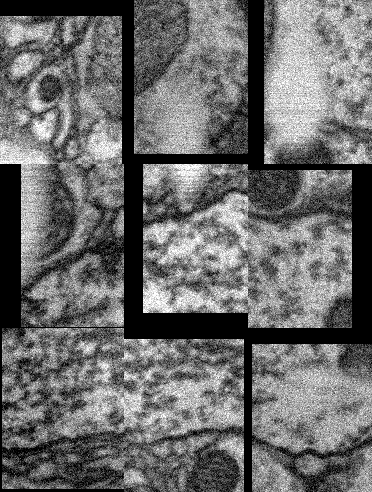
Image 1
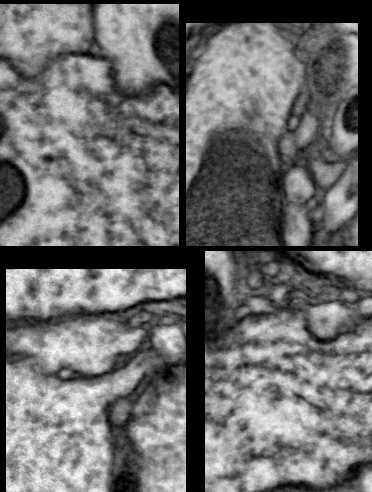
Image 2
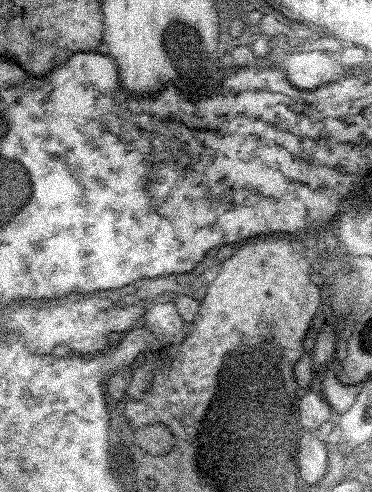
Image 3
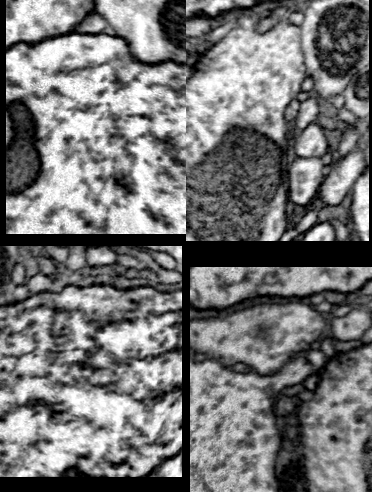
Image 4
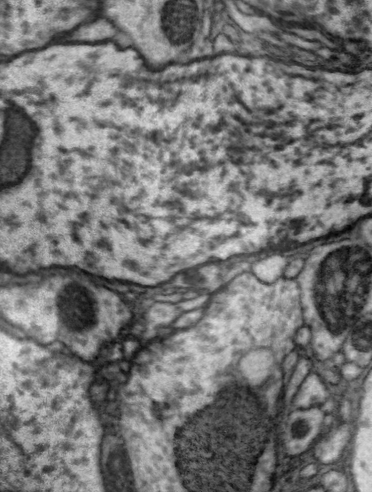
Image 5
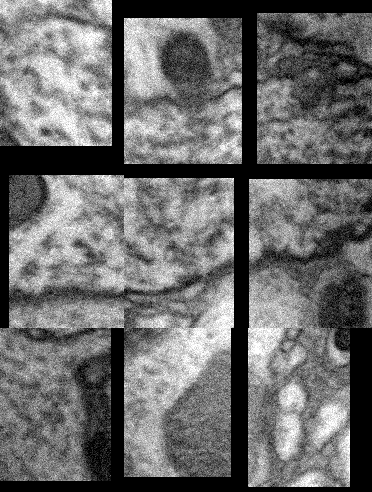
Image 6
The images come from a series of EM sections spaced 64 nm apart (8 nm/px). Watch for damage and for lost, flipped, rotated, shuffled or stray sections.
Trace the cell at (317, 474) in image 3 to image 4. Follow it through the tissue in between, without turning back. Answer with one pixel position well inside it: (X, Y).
(307, 180)

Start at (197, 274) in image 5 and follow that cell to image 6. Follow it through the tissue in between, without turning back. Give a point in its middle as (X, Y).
(191, 292)

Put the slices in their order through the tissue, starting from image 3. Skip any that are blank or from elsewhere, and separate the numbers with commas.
3, 2, 6, 4, 5, 1

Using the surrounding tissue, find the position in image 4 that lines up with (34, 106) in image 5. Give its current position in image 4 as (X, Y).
(39, 98)

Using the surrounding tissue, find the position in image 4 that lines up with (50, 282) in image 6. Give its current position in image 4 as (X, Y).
(240, 299)

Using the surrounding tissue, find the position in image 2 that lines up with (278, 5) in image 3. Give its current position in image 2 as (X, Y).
(297, 255)

